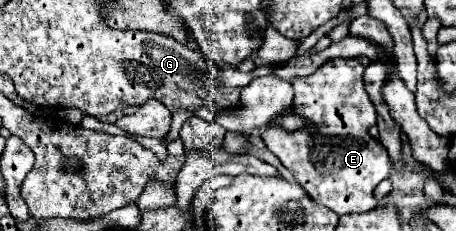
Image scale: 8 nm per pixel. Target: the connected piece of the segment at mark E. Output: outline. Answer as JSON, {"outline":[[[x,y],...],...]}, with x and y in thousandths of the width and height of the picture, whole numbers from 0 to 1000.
{"outline":[[[798,238],[776,255],[732,255],[711,273],[689,325],[645,342],[640,368],[645,368],[649,420],[636,481],[680,515],[684,550],[627,576],[614,550],[605,550],[605,532],[596,532],[596,541],[583,541],[583,567],[575,584],[583,636],[618,697],[618,714],[671,818],[680,861],[702,887],[715,887],[741,931],[816,913],[829,887],[829,870],[820,861],[820,810],[860,749],[860,706],[851,662],[842,662],[842,636],[833,628],[833,610],[807,584],[807,550],[825,541],[825,472],[807,429],[807,403],[798,394],[798,351],[794,351],[794,316],[807,281],[811,281],[811,255]]]}

